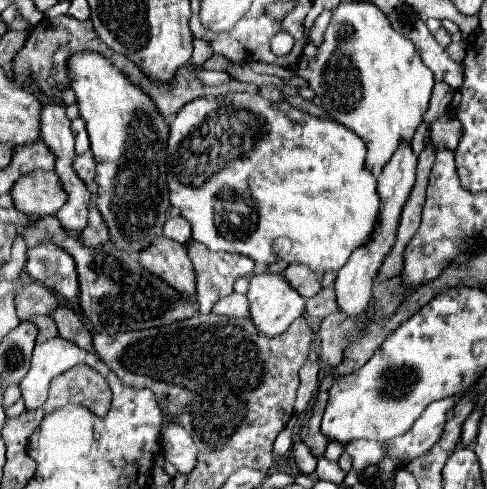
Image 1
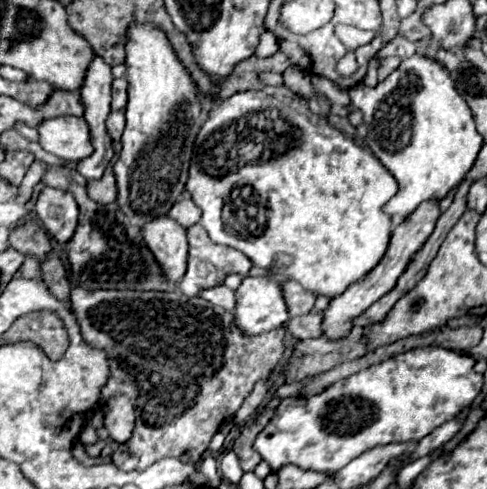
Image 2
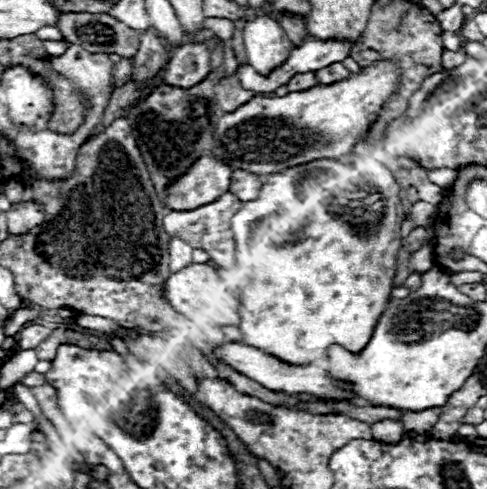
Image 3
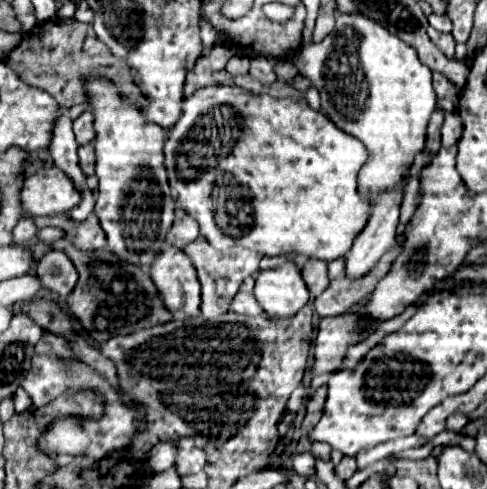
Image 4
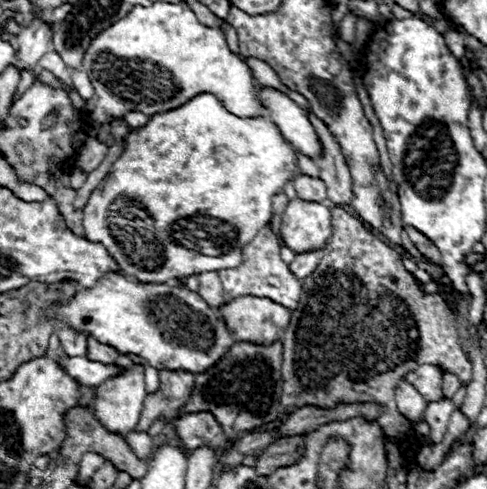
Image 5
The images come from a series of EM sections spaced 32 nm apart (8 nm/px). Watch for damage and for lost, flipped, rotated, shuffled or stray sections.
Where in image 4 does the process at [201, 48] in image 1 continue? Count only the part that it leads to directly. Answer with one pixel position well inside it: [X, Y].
[208, 36]

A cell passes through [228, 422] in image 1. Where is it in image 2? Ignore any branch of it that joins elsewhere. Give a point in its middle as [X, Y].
[185, 367]

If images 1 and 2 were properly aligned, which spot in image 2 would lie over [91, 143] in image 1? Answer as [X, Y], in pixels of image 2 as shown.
[126, 106]

